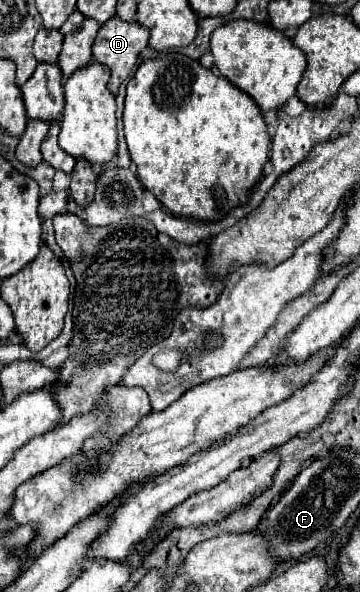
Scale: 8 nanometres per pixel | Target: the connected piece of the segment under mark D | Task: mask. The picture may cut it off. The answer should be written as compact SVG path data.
M120 18L108 20L100 26L94 40L94 60L110 68L108 90L118 92L118 86L130 76L140 52L148 46L148 30L136 22L122 22Z

